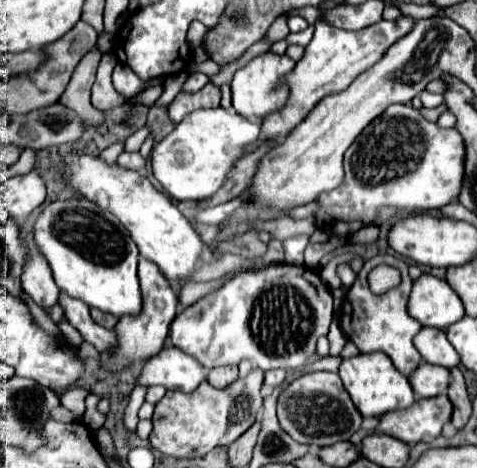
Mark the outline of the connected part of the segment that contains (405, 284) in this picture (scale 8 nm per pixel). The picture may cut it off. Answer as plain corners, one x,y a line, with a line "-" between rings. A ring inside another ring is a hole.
377,255
369,261
365,261
361,273
357,275
357,281
347,291
343,307
341,307
341,329
347,335
347,339
353,341
361,353
373,353
373,351
387,353
391,357
393,365
407,377
421,363
421,355
417,353
417,349
413,345
413,337
419,333
421,325
407,313
407,299
411,293
411,285
413,285
413,281
407,273
407,263
403,259
397,259
393,255
-
381,263
399,269
401,283
383,295
375,295
375,293
371,293
371,289
367,285
367,275
373,267
377,267

